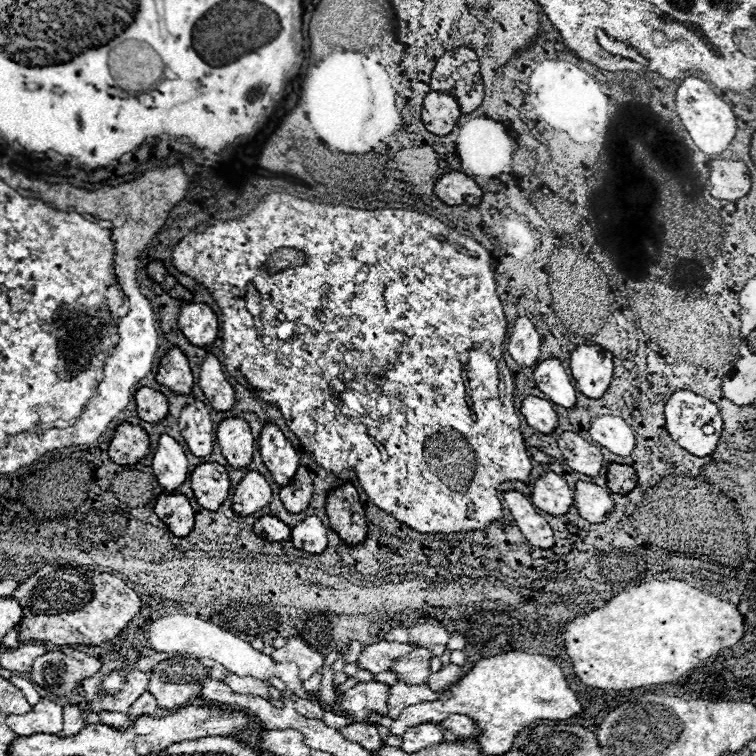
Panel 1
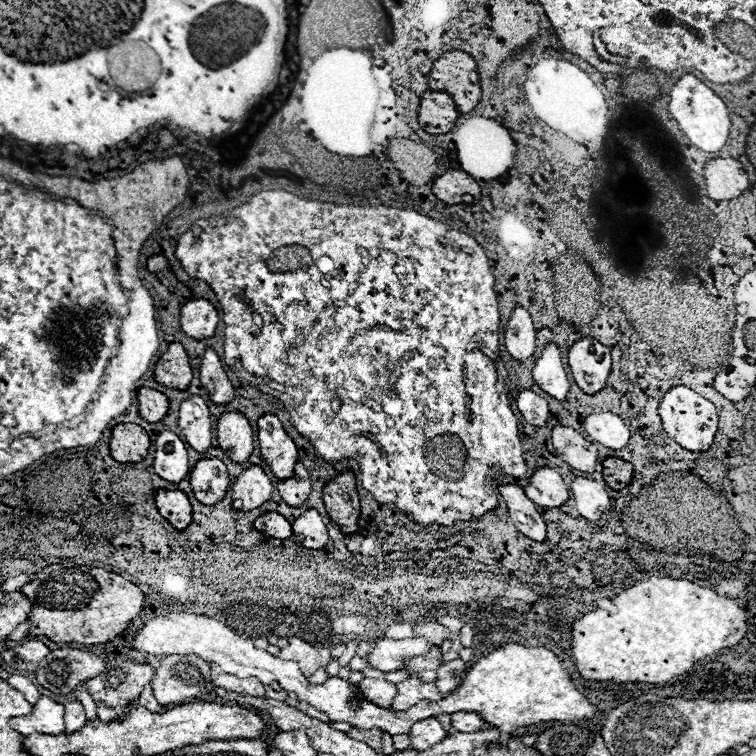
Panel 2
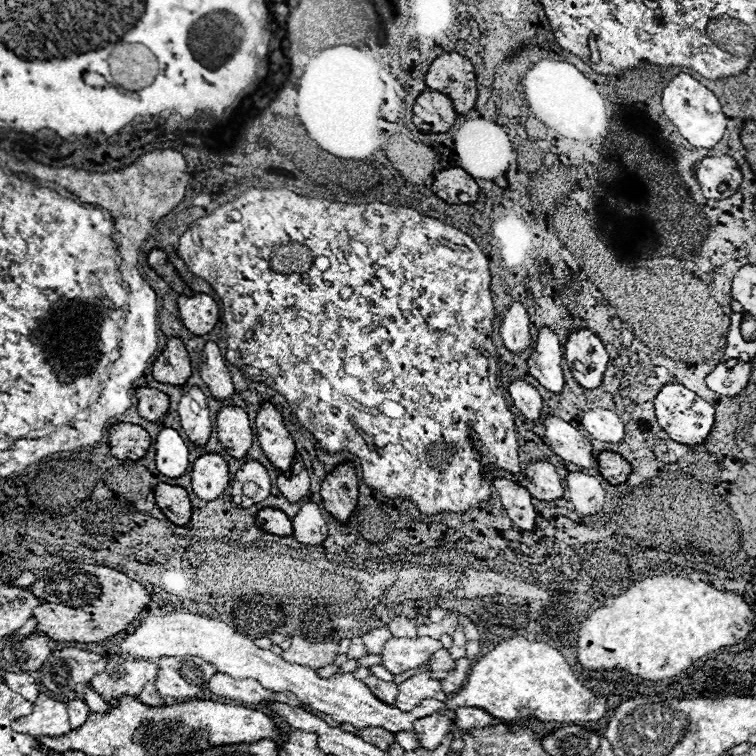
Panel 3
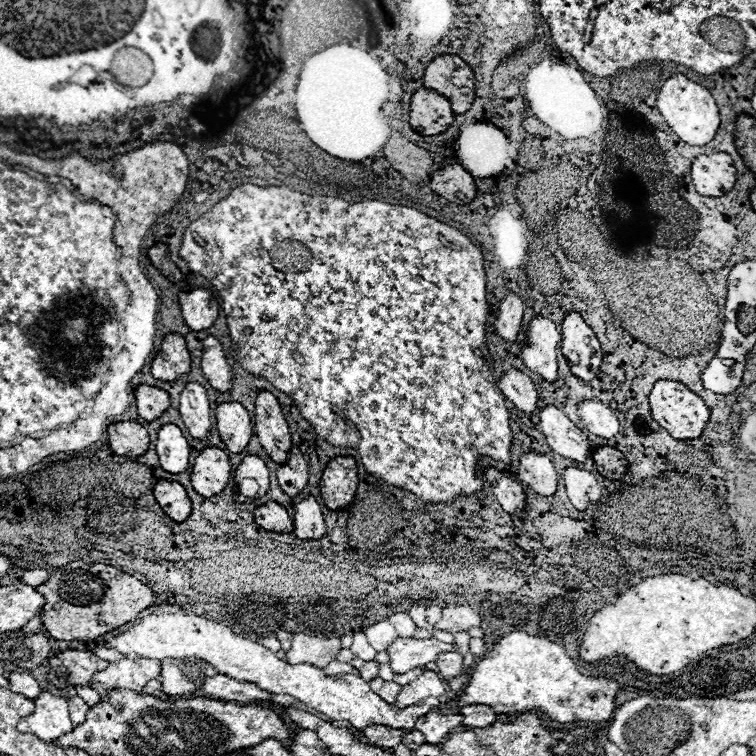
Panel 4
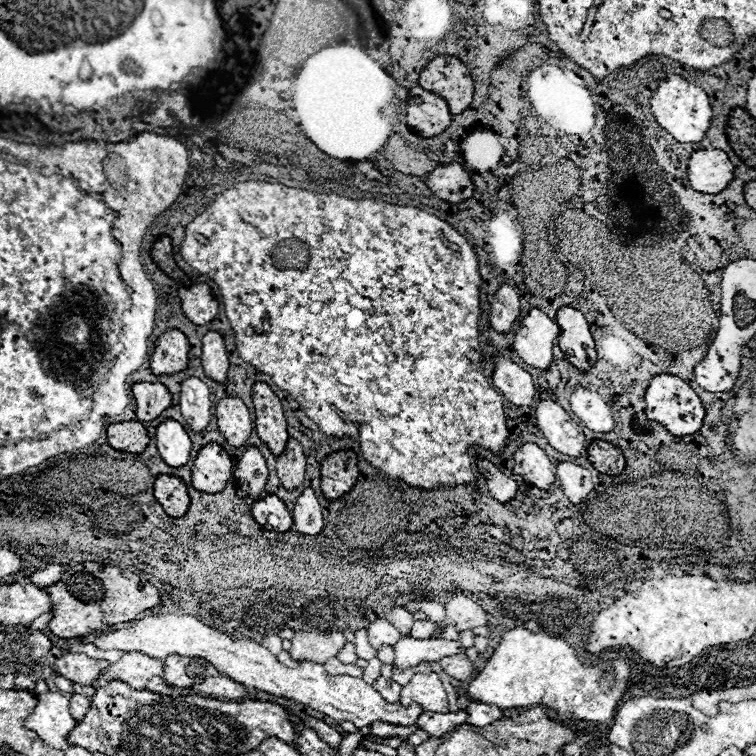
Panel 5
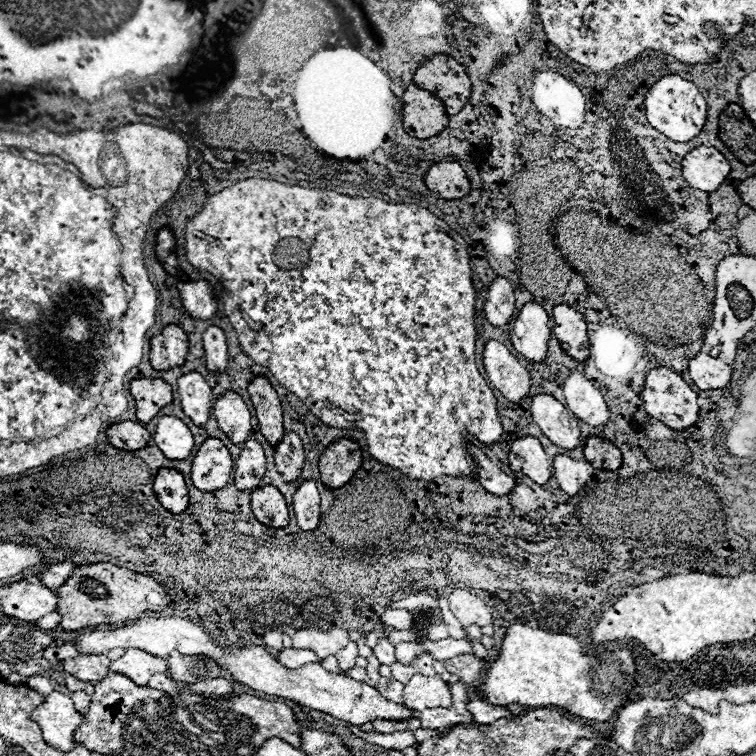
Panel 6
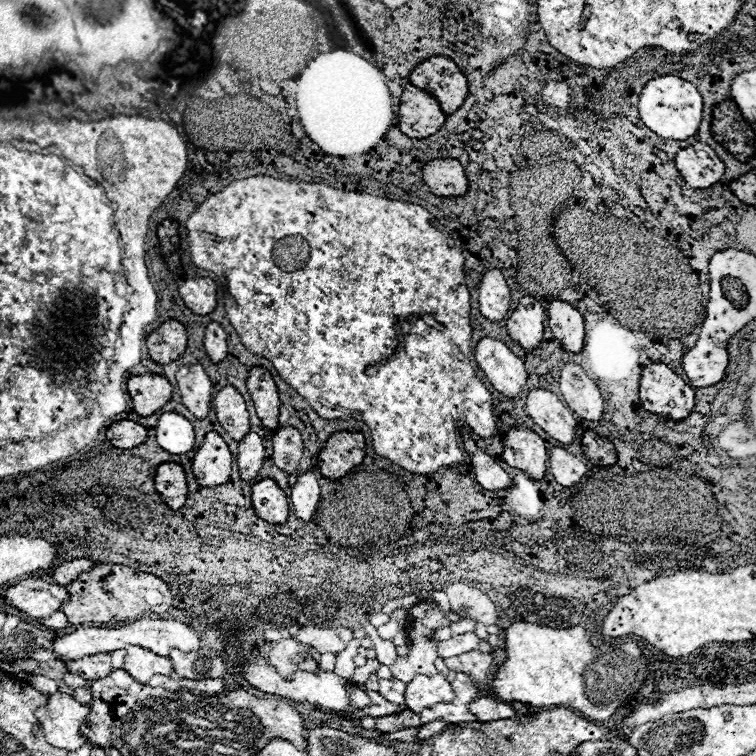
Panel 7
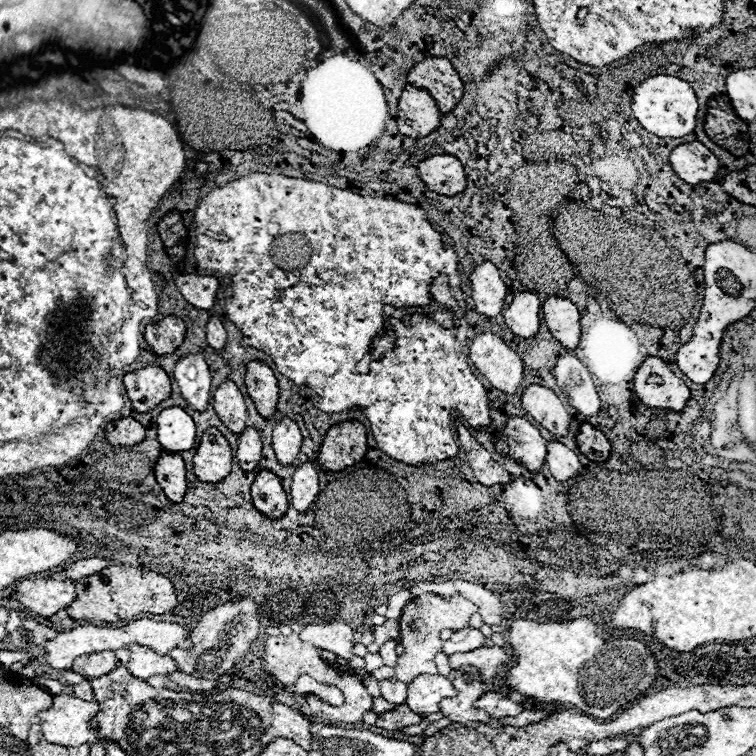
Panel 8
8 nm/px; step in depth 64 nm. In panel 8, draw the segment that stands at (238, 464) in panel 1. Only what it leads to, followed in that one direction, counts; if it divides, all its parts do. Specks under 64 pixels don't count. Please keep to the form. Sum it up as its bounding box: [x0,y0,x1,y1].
[212,380,248,436]

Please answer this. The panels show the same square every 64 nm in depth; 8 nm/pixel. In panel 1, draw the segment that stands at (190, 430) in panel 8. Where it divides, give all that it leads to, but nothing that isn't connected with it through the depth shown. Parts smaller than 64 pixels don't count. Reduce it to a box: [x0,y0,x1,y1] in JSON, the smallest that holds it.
[152,436,188,494]

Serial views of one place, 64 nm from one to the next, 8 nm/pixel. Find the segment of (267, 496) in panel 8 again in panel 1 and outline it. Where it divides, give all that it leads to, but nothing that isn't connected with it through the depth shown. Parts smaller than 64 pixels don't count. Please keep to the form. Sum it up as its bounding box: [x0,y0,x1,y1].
[254,516,290,542]

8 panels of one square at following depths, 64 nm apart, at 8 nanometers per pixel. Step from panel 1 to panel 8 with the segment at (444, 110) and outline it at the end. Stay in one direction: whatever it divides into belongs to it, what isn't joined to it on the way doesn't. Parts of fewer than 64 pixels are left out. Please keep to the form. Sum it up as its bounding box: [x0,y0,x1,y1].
[398,84,442,138]

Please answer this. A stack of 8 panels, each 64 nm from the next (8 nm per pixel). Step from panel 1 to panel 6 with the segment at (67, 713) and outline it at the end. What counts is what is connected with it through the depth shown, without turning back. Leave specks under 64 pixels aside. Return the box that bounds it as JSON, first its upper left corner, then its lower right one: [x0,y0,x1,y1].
[72,692,90,714]

